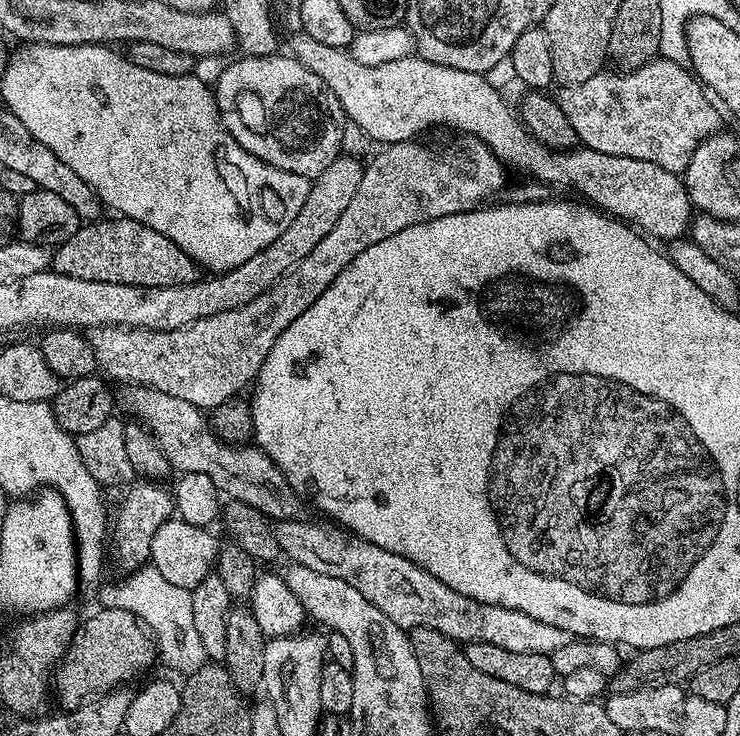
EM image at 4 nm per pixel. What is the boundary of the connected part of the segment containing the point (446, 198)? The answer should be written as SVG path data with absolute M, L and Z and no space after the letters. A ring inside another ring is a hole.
M465 135L460 139L464 140L441 152L412 140L381 147L380 153L364 164L362 182L358 182L358 190L334 230L330 230L302 262L283 272L278 282L258 294L254 302L165 332L115 326L91 329L97 369L105 377L113 376L131 385L151 385L166 394L184 398L201 410L217 408L231 396L240 396L243 388L247 389L255 381L262 362L266 362L266 354L270 354L270 346L278 342L278 334L282 334L302 310L309 308L318 294L322 294L362 250L370 250L374 242L382 242L390 238L390 234L406 230L406 226L470 212L491 201L491 196L505 187L500 177L506 171L502 161L476 137Z

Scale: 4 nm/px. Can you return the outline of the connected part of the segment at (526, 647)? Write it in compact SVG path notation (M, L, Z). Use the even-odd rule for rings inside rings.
M306 518L279 521L275 529L281 553L289 556L292 564L301 564L310 570L318 570L318 574L330 574L330 578L350 582L350 586L354 586L366 602L374 602L374 606L378 606L378 610L382 610L382 614L400 628L411 630L426 626L446 634L461 645L490 642L490 646L502 646L502 650L514 650L514 654L550 657L554 650L566 646L574 638L566 630L558 630L558 626L530 618L530 614L466 598L466 594L450 590L446 582L438 582L434 574L422 570L414 562L324 524L315 524Z

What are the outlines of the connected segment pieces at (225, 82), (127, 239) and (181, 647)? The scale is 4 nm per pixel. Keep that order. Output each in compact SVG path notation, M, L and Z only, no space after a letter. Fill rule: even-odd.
M287 54L245 55L223 69L214 85L220 121L250 154L278 170L315 178L341 155L346 117L338 98L302 62Z
M112 218L116 220L97 219L81 226L78 231L66 242L55 245L50 256L51 271L69 276L70 278L82 278L86 282L114 282L126 286L142 286L143 288L165 288L166 286L182 286L192 284L198 279L198 266L189 256L166 234L158 234L150 226L142 226L142 222L125 220L123 218Z
M141 566L125 576L128 576L125 580L120 580L117 584L105 583L99 589L99 603L106 608L130 610L136 615L148 629L159 659L165 660L174 671L181 672L181 677L190 677L209 663L206 650L202 650L202 638L198 638L198 630L194 627L191 591L182 586L174 586L174 582L166 582L156 566Z

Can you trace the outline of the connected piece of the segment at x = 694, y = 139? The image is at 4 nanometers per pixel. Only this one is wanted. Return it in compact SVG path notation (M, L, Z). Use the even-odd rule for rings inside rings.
M657 58L641 68L635 68L633 72L608 71L601 70L594 74L594 78L586 78L586 82L569 84L559 89L560 109L566 118L570 118L570 126L574 126L576 139L583 147L593 148L602 154L618 154L622 158L642 158L642 162L654 162L662 166L662 170L680 174L687 168L697 146L706 137L715 136L721 131L721 109L713 103L709 93L684 64Z

